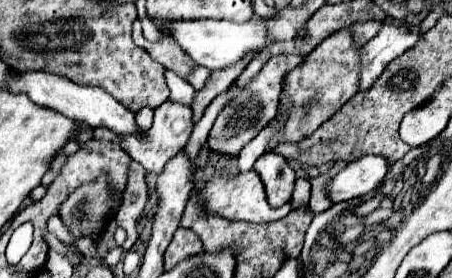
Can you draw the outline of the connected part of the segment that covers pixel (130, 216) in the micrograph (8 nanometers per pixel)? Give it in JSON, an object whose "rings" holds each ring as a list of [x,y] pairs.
{"rings":[[[133,161],[129,167],[129,179],[127,189],[123,193],[123,201],[121,207],[117,211],[117,225],[123,225],[123,229],[127,231],[127,239],[123,243],[123,249],[131,249],[133,243],[137,241],[137,231],[135,231],[135,223],[139,219],[139,215],[145,209],[147,203],[147,183],[145,181],[146,171],[136,161]]]}

